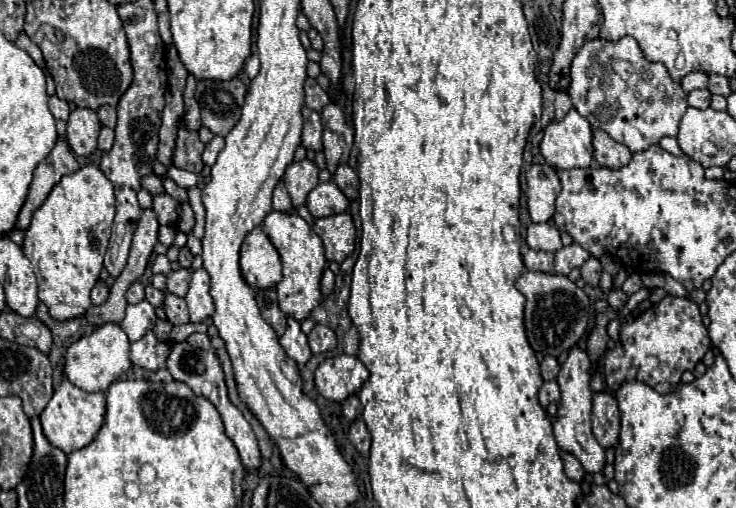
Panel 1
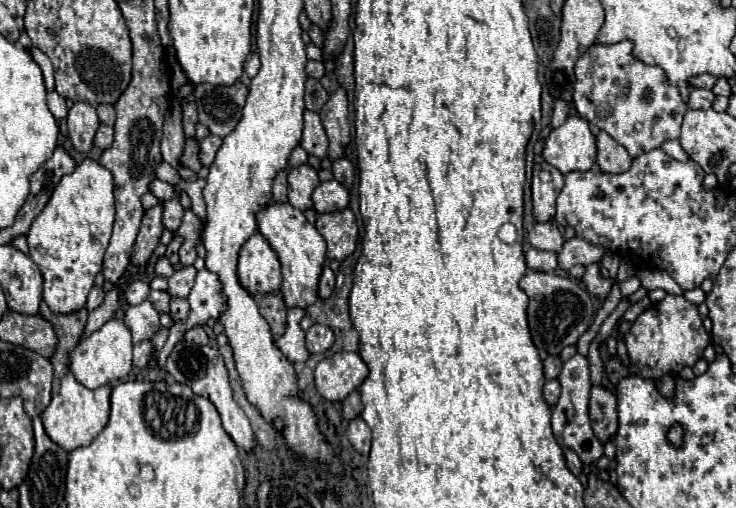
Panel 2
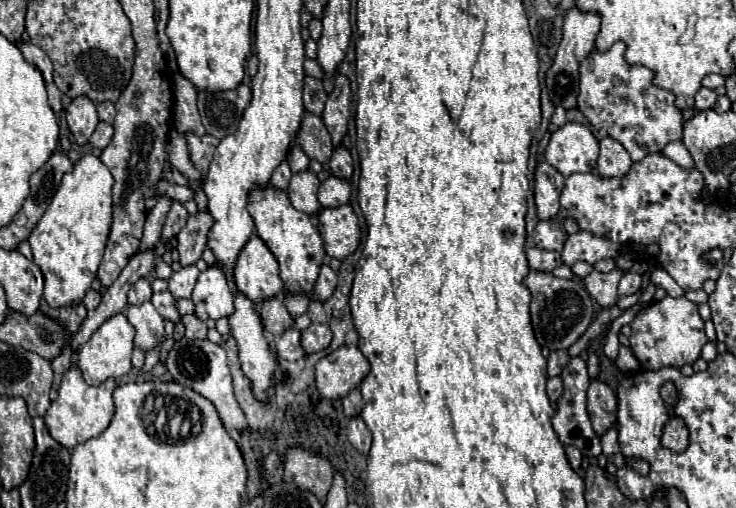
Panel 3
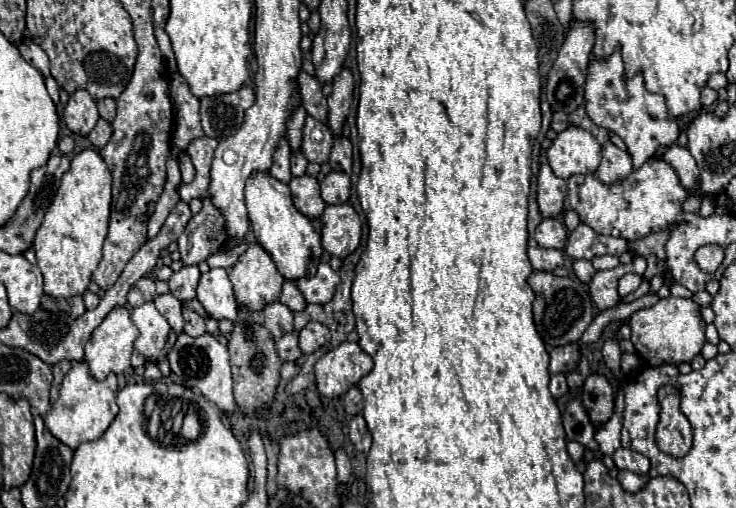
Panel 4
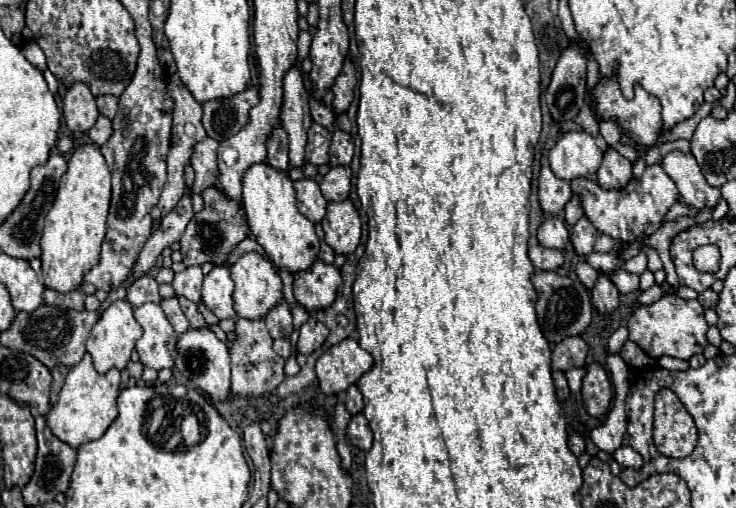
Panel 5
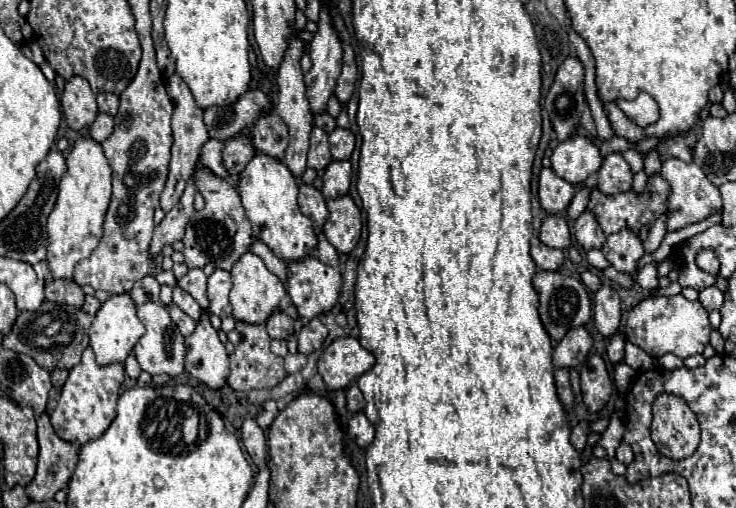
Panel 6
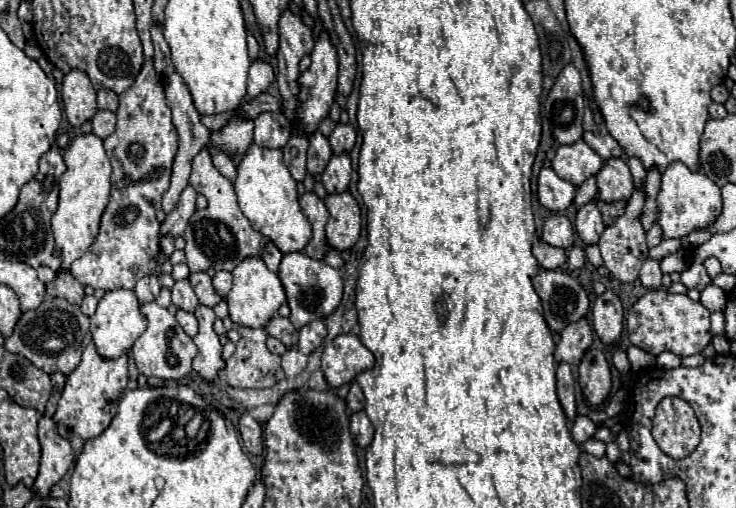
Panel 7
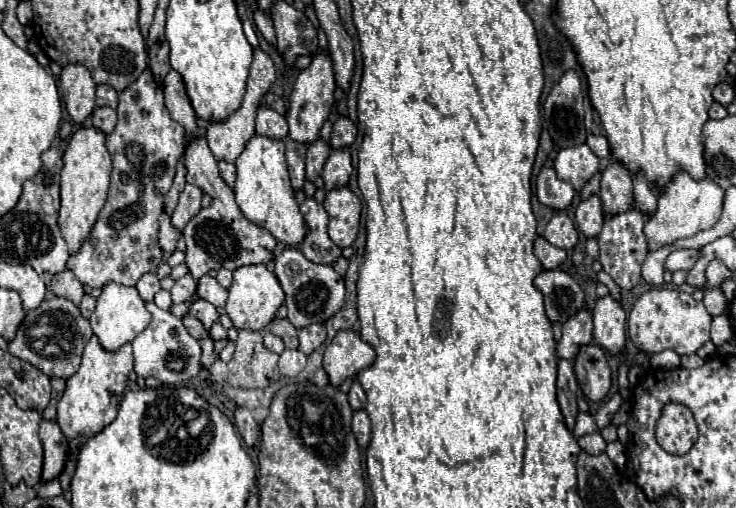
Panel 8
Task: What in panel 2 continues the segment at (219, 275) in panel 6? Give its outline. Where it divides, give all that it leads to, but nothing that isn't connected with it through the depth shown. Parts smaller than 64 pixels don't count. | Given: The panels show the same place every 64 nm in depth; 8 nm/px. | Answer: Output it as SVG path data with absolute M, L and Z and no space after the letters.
M206 268L196 274L194 286L188 296L190 302L190 313L186 320L176 322L170 328L166 344L158 354L157 367L162 369L168 356L172 353L174 346L183 339L184 334L194 326L206 324L210 318L218 318L220 312L226 308L226 298L220 292L220 280L216 274L208 272Z

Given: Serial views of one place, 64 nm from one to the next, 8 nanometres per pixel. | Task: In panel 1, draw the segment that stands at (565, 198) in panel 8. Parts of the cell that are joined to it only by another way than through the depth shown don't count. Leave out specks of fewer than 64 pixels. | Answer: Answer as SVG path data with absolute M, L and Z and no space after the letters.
M532 164L526 172L526 202L532 222L548 222L554 216L554 202L560 192L560 180L552 166Z

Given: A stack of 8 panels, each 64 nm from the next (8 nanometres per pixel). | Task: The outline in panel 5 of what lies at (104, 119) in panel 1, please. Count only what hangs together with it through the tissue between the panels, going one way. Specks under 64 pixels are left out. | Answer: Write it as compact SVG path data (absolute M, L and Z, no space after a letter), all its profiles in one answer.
M100 96L100 98L96 98L96 100L98 100L98 110L100 110L100 114L112 120L112 118L116 116L118 98L116 98L116 96Z

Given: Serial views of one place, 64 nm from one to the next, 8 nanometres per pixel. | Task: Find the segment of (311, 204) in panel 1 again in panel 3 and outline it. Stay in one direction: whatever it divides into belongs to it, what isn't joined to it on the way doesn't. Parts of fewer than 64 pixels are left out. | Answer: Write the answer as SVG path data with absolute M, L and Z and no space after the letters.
M330 176L320 184L318 190L318 202L322 208L338 208L348 204L350 198L350 184L346 180L340 180L336 176Z

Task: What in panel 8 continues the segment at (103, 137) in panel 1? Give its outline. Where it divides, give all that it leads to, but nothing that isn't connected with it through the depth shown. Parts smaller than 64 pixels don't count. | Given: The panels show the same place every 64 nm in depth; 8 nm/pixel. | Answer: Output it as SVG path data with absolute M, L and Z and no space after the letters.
M96 108L94 114L92 114L92 124L96 130L104 132L104 134L110 134L116 126L116 110L112 108Z

